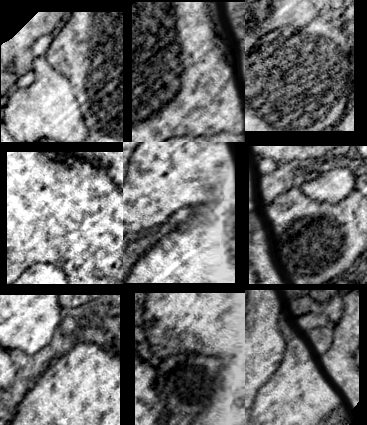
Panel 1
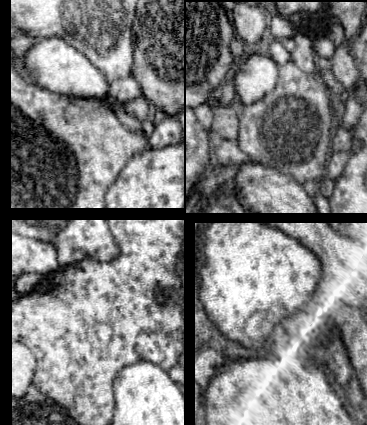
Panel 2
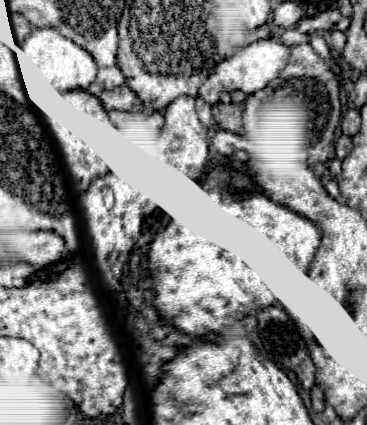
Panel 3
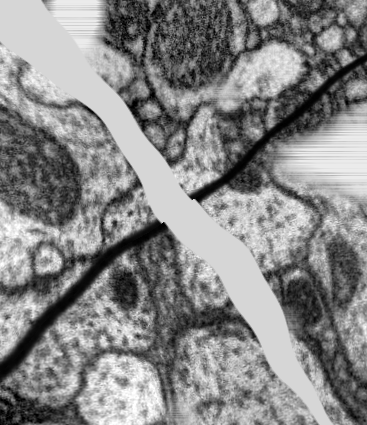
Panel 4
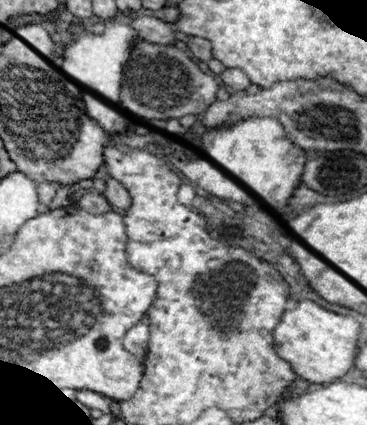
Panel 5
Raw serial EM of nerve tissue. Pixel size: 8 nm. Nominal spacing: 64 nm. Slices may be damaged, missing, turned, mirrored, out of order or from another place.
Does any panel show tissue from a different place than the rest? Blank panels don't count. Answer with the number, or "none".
none

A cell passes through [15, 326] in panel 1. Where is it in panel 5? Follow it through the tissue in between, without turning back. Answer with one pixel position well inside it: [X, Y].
[321, 345]

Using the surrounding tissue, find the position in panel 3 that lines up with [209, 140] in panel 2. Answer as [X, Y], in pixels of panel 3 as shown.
[206, 130]

